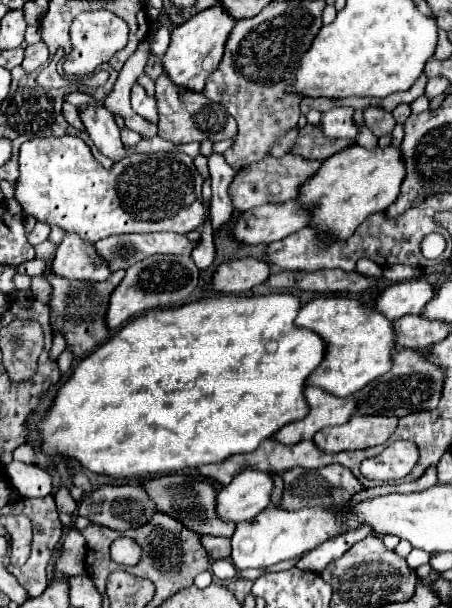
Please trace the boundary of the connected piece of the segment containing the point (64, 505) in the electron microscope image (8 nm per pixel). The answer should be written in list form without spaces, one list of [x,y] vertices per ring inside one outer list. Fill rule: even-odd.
[[[60,488],[60,490],[56,492],[54,500],[56,500],[58,512],[66,512],[66,514],[72,514],[72,512],[76,510],[76,502],[74,502],[74,498],[70,496],[68,488]]]

